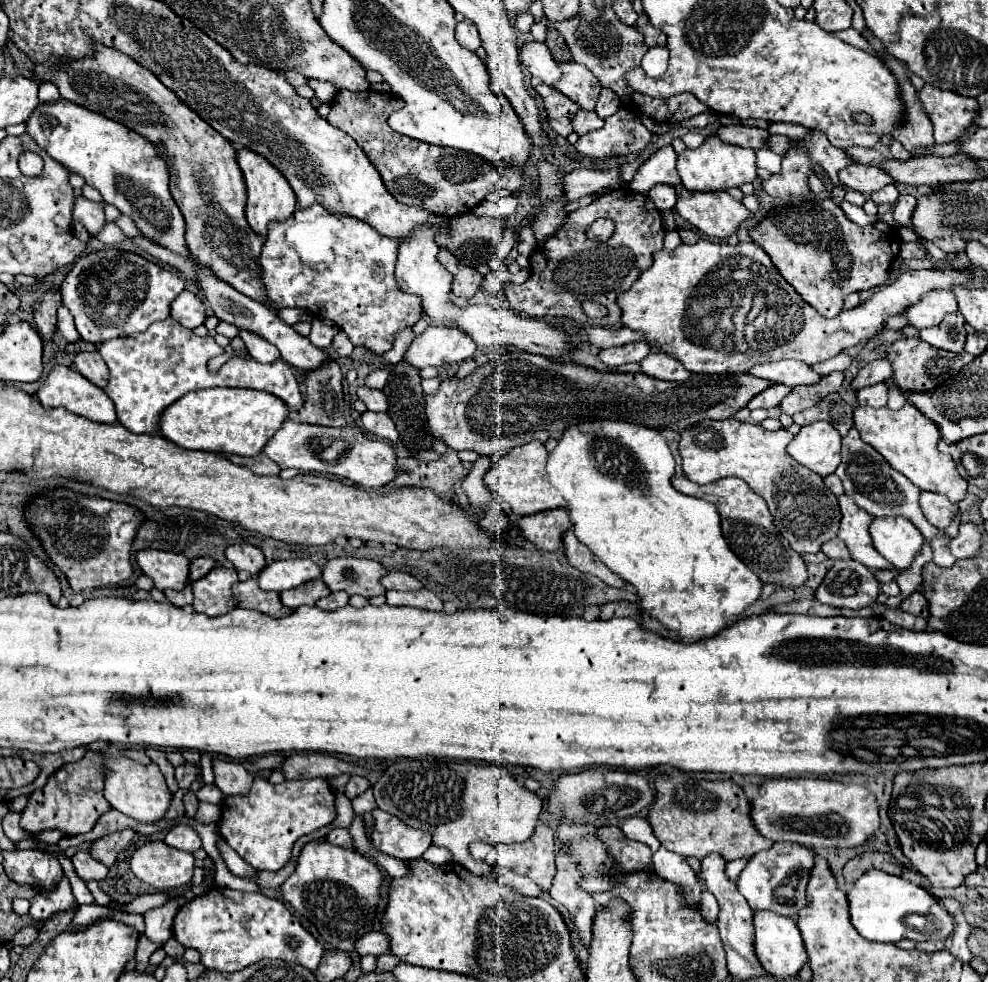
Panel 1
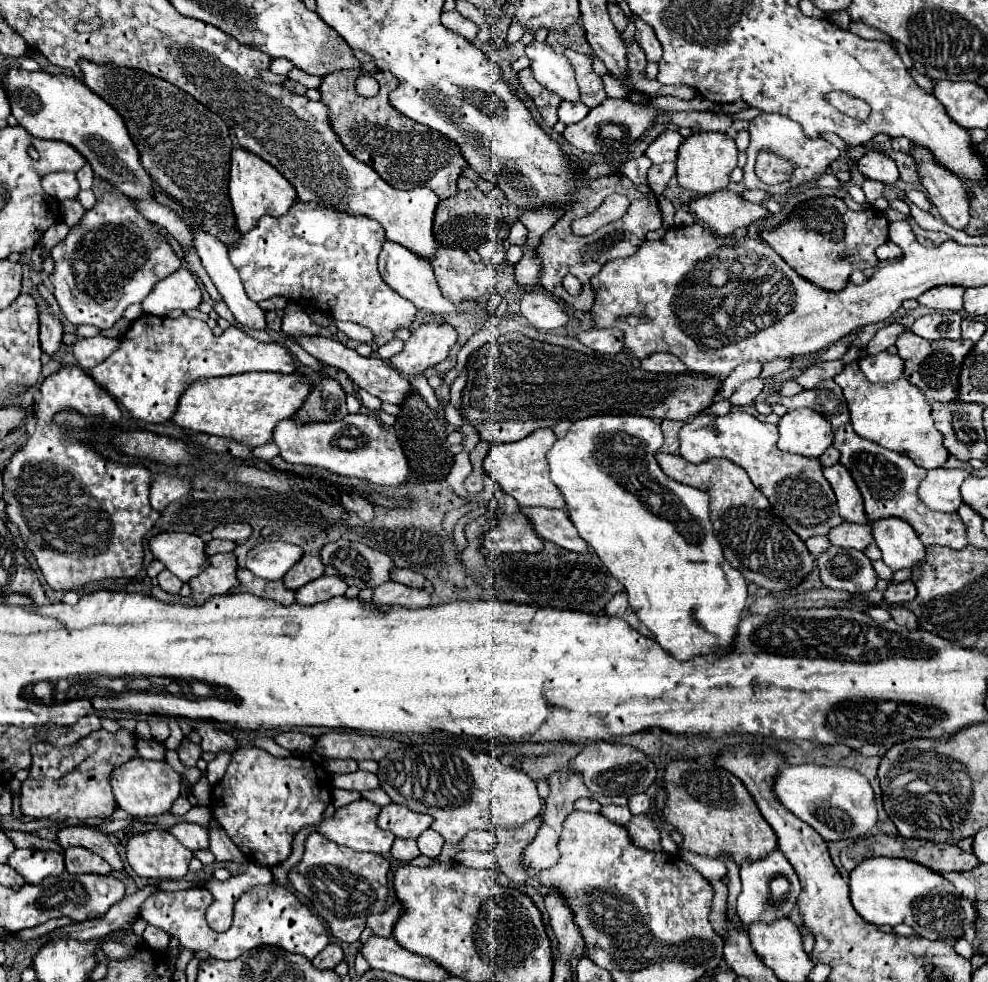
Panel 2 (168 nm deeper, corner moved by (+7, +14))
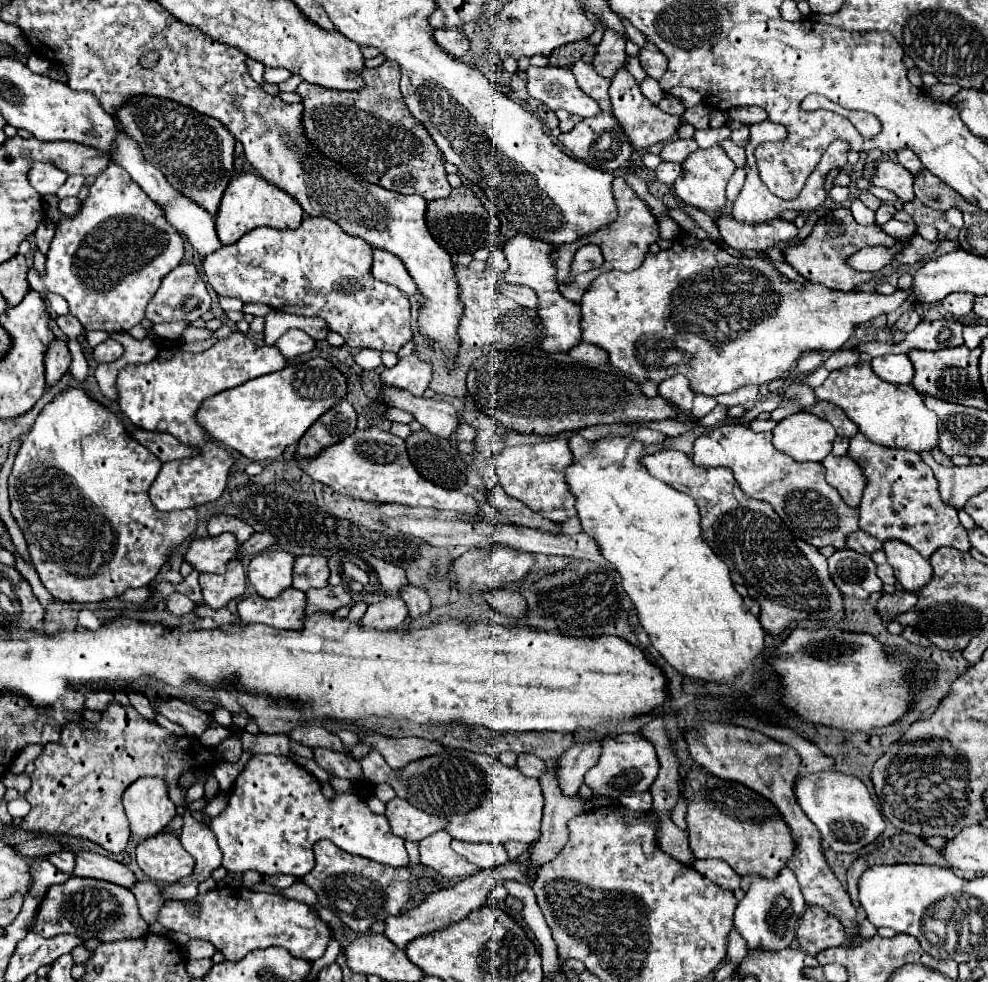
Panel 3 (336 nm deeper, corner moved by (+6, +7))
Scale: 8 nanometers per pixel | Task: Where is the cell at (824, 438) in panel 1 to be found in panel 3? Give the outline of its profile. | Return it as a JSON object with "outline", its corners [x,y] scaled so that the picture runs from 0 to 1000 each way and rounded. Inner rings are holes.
{"outline":[[[806,421],[791,427],[781,443],[783,455],[806,469],[832,469],[842,459],[846,439],[838,429],[822,421]]]}

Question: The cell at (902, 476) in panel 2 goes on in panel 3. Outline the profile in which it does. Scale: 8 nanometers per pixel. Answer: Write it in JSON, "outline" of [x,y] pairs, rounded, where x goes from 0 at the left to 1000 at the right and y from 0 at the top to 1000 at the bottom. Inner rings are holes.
{"outline":[[[872,441],[860,447],[858,463],[862,463],[879,486],[874,508],[870,514],[870,539],[889,551],[915,551],[925,557],[935,569],[955,555],[966,555],[972,561],[980,561],[980,545],[966,516],[953,510],[945,480],[931,467],[929,461],[917,457],[895,455],[879,449]]]}

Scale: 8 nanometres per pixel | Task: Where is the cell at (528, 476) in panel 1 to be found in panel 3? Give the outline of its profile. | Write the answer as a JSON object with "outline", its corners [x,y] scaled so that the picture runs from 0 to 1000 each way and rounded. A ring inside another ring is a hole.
{"outline":[[[563,445],[559,449],[545,451],[545,453],[512,455],[500,465],[502,480],[510,500],[520,508],[526,508],[538,520],[547,522],[549,526],[555,526],[561,533],[569,533],[571,529],[583,524],[583,518],[581,518],[583,506],[579,504],[573,492],[573,476],[577,476],[579,469],[581,465],[575,457],[573,445]]]}

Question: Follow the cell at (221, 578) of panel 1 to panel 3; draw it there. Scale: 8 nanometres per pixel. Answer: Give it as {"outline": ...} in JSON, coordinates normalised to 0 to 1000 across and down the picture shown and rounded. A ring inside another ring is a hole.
{"outline":[[[233,571],[227,586],[204,584],[202,598],[206,604],[206,614],[215,620],[229,618],[235,610],[241,610],[249,604],[249,579],[243,571]]]}

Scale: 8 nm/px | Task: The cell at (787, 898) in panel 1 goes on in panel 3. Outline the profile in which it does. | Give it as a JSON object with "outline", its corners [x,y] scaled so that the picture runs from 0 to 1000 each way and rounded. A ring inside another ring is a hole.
{"outline":[[[794,883],[787,893],[783,895],[763,895],[759,905],[755,907],[755,913],[747,920],[745,930],[743,930],[743,946],[751,952],[751,956],[757,962],[757,970],[763,966],[771,968],[789,968],[800,964],[804,952],[806,952],[806,942],[816,924],[816,918],[810,909],[810,901],[804,893],[804,889]]]}

